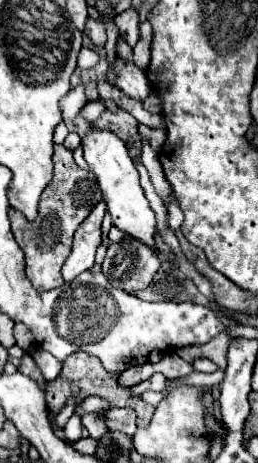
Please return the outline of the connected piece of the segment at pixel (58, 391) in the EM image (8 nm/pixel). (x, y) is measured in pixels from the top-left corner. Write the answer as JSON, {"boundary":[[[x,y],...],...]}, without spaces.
{"boundary":[[[78,351],[74,355],[70,355],[70,359],[64,361],[62,373],[54,381],[46,383],[46,403],[48,403],[52,413],[58,413],[66,405],[66,399],[72,397],[72,395],[80,395],[82,399],[88,397],[88,395],[100,395],[106,401],[110,401],[112,407],[132,407],[138,413],[138,427],[146,427],[150,423],[152,415],[154,415],[154,407],[146,405],[140,397],[132,397],[130,389],[120,387],[116,383],[116,379],[118,379],[118,375],[108,373],[96,357],[92,357],[92,355],[84,353],[84,351]]]}

